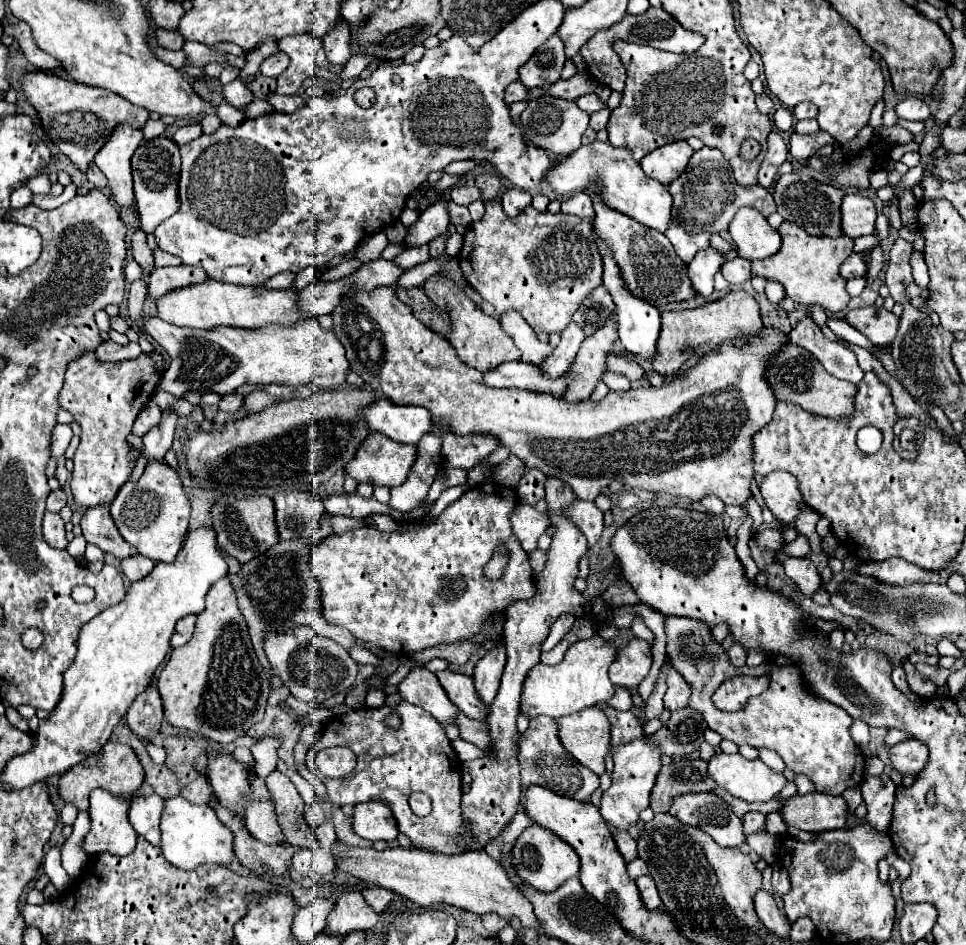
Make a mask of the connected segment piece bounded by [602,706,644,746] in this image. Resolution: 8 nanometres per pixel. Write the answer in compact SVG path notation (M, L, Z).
M604 706L602 710L608 716L611 724L612 746L626 744L644 736L640 722L630 712L618 712L618 710L610 708L610 706Z

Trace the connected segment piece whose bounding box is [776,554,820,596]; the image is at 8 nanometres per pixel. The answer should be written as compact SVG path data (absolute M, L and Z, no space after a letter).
M776 554L776 558L780 558L780 564L786 568L786 576L792 578L806 596L814 596L820 588L820 576L816 574L814 562L810 558L792 558L786 554Z

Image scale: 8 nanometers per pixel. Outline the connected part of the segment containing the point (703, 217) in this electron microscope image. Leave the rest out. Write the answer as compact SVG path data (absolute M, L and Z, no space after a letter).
M708 146L692 154L686 170L668 186L668 190L674 198L674 206L672 206L672 222L664 234L674 244L676 254L684 262L690 262L698 250L708 248L710 234L728 228L738 208L750 206L764 216L776 212L774 198L768 190L764 190L760 184L750 188L742 188L740 184L736 184L732 178L730 164L724 160L722 152Z

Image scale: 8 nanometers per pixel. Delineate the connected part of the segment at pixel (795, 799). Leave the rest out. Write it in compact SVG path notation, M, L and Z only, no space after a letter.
M810 792L804 796L796 794L788 800L782 800L778 812L786 826L806 832L824 832L844 828L848 806L842 796Z

